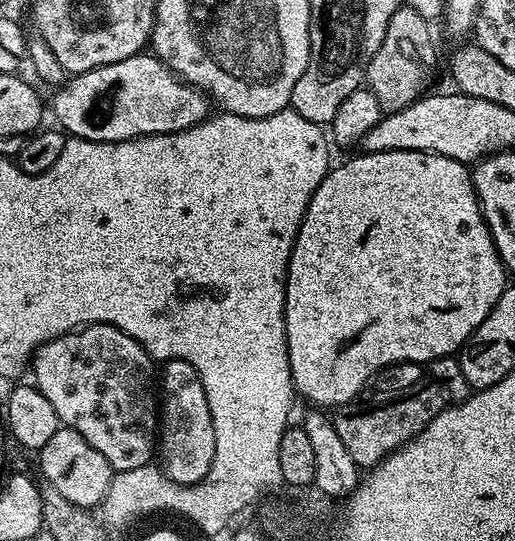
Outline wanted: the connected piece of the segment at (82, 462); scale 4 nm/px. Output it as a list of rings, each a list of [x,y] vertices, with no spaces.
[[[59,428],[38,451],[38,457],[40,470],[44,473],[43,481],[58,488],[71,504],[85,508],[96,508],[101,505],[107,489],[110,488],[114,471],[106,456],[92,448],[76,430]]]

